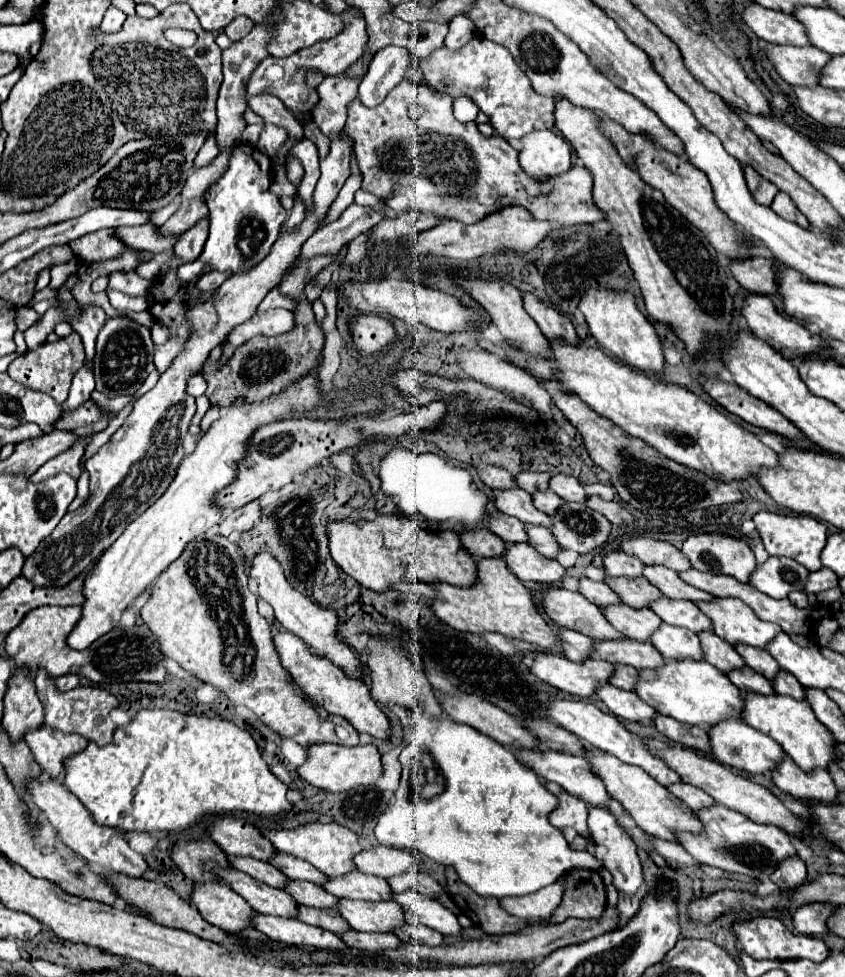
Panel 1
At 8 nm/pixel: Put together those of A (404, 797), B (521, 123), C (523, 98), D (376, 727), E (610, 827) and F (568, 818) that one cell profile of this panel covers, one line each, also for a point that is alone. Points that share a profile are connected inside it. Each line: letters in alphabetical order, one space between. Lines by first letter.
A
B C
D
E
F

